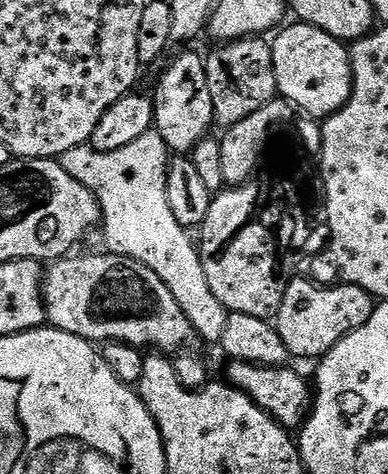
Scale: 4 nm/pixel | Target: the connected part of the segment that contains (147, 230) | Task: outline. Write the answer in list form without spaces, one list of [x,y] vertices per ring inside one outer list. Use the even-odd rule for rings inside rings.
[[[157,130],[143,133],[139,141],[131,141],[131,145],[123,145],[123,149],[111,153],[96,151],[92,145],[72,147],[61,155],[59,162],[75,181],[96,195],[105,227],[104,250],[147,265],[147,269],[154,271],[159,281],[171,289],[171,297],[175,297],[179,309],[187,313],[187,321],[191,321],[194,332],[213,345],[220,344],[223,325],[227,325],[230,312],[225,310],[219,297],[211,293],[211,285],[207,285],[194,236],[192,239],[189,236],[192,234],[175,221],[175,213],[171,213],[171,205],[167,205],[171,152]]]

